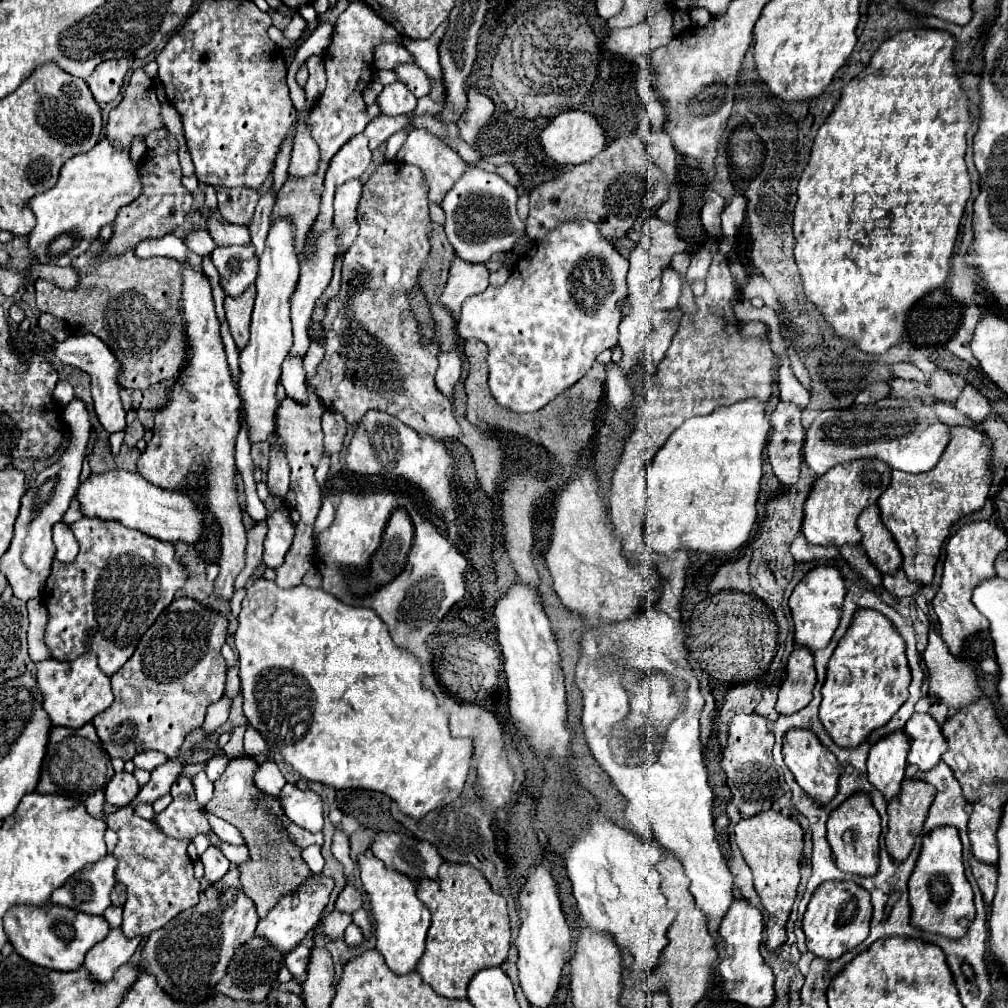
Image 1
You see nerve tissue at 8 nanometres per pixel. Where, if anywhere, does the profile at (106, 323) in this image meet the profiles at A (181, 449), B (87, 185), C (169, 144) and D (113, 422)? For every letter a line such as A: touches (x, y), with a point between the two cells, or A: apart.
A: touches (185, 323)
B: touches (79, 255)
C: touches (122, 252)
D: touches (108, 349)

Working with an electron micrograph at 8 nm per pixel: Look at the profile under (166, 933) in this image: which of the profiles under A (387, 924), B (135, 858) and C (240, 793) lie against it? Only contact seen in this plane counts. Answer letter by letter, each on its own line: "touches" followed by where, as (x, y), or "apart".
A: apart
B: touches (176, 915)
C: touches (246, 894)

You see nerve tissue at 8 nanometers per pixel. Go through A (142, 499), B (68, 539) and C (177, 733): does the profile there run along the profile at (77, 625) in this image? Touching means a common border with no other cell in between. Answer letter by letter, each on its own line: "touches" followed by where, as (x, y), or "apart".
A: touches (130, 527)
B: touches (78, 550)
C: touches (142, 635)

